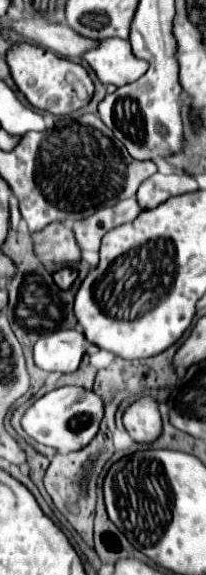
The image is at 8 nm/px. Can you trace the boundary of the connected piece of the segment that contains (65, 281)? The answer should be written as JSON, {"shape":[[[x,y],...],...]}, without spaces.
{"shape":[[[61,268],[61,270],[57,270],[57,272],[53,274],[55,284],[57,284],[59,288],[63,288],[63,290],[67,290],[67,288],[75,282],[75,278],[77,278],[77,272],[75,272],[73,268]]]}

